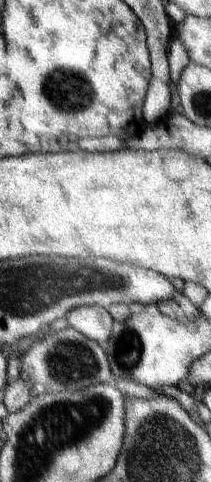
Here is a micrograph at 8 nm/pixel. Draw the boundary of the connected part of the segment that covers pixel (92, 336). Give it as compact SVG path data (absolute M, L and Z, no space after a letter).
M80 306L70 310L65 318L68 326L78 330L93 342L103 345L111 336L113 317L102 306Z

